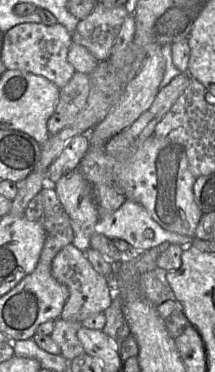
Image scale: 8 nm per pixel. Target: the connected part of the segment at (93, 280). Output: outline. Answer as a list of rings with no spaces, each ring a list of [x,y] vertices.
[[[73,243],[63,247],[54,257],[51,265],[52,276],[64,284],[69,291],[69,297],[64,304],[60,318],[66,321],[82,322],[86,318],[104,312],[115,296],[111,279],[98,273],[86,258],[83,251]]]

